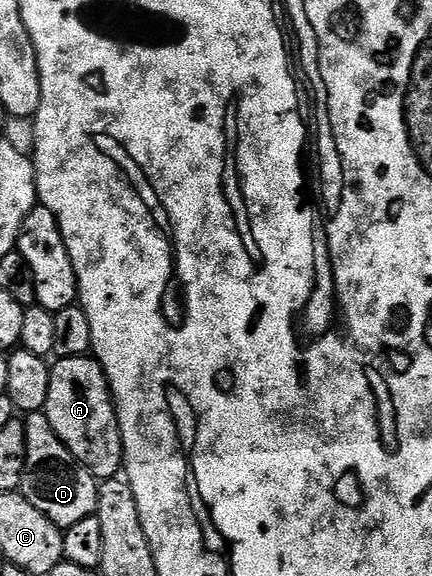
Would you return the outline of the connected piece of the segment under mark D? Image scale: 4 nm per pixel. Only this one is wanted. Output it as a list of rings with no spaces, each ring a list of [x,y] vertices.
[[[29,414],[23,420],[23,425],[26,433],[26,465],[18,488],[19,495],[26,497],[26,501],[38,509],[38,513],[54,521],[54,525],[61,529],[93,518],[100,492],[96,476],[73,457],[68,446],[54,433],[47,415]]]

